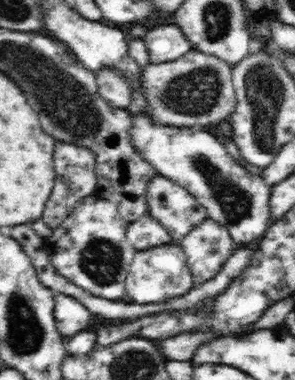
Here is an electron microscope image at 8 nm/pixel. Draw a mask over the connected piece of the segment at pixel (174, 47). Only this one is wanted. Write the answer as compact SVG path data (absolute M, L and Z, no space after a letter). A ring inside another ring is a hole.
M164 24L148 32L142 40L149 54L152 64L166 63L183 57L192 44L177 24Z

